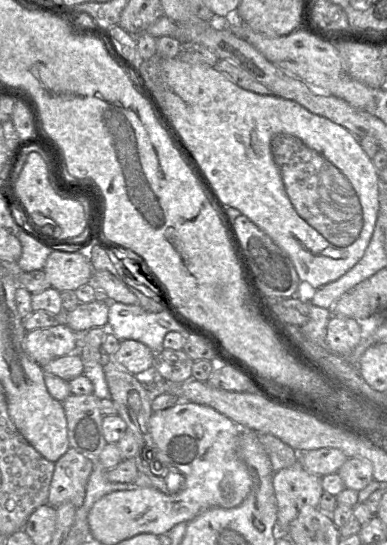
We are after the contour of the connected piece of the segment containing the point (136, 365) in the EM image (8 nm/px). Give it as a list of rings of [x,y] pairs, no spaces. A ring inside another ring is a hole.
[[[121,340],[119,349],[109,356],[131,374],[154,371],[155,354],[140,341]]]

